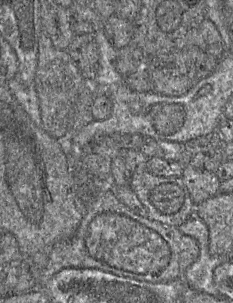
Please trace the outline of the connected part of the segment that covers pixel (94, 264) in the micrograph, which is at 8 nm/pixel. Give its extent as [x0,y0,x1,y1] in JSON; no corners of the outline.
[40,190,199,286]

